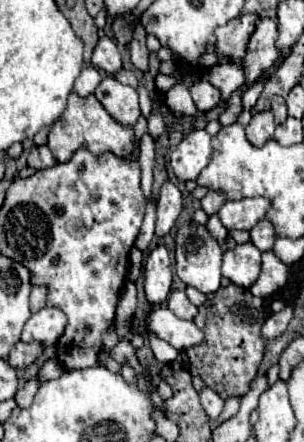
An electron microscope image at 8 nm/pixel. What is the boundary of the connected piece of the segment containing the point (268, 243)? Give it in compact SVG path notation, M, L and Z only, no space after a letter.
M262 219L258 221L252 229L250 229L250 241L260 249L260 251L268 251L272 249L272 243L274 243L274 227L270 221Z

